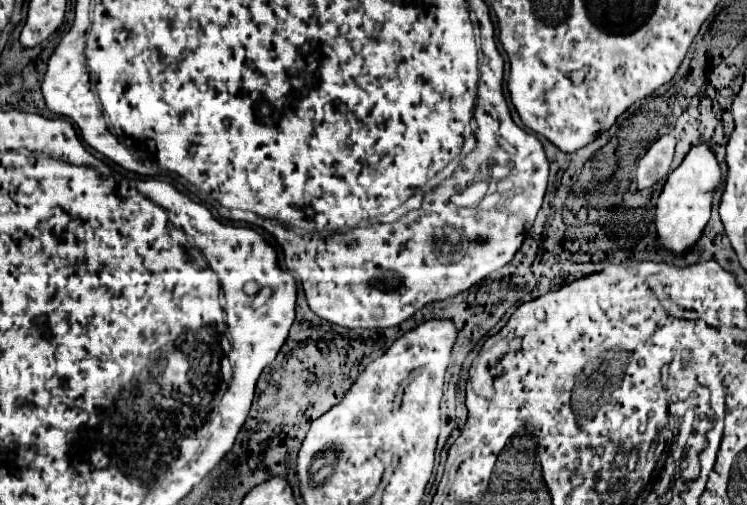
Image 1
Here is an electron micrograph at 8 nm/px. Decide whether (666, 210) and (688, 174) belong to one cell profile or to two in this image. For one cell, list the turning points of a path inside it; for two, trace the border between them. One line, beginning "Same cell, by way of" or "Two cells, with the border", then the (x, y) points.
Same cell, by way of (673, 192)

